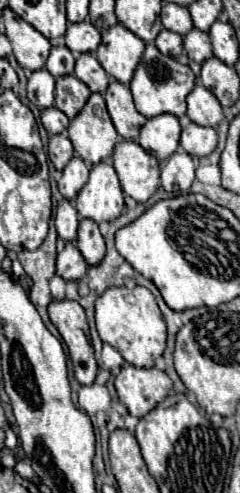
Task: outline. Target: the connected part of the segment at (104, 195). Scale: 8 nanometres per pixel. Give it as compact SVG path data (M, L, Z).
M112 162L94 164L88 182L76 196L76 210L96 222L116 220L124 210L124 192Z

